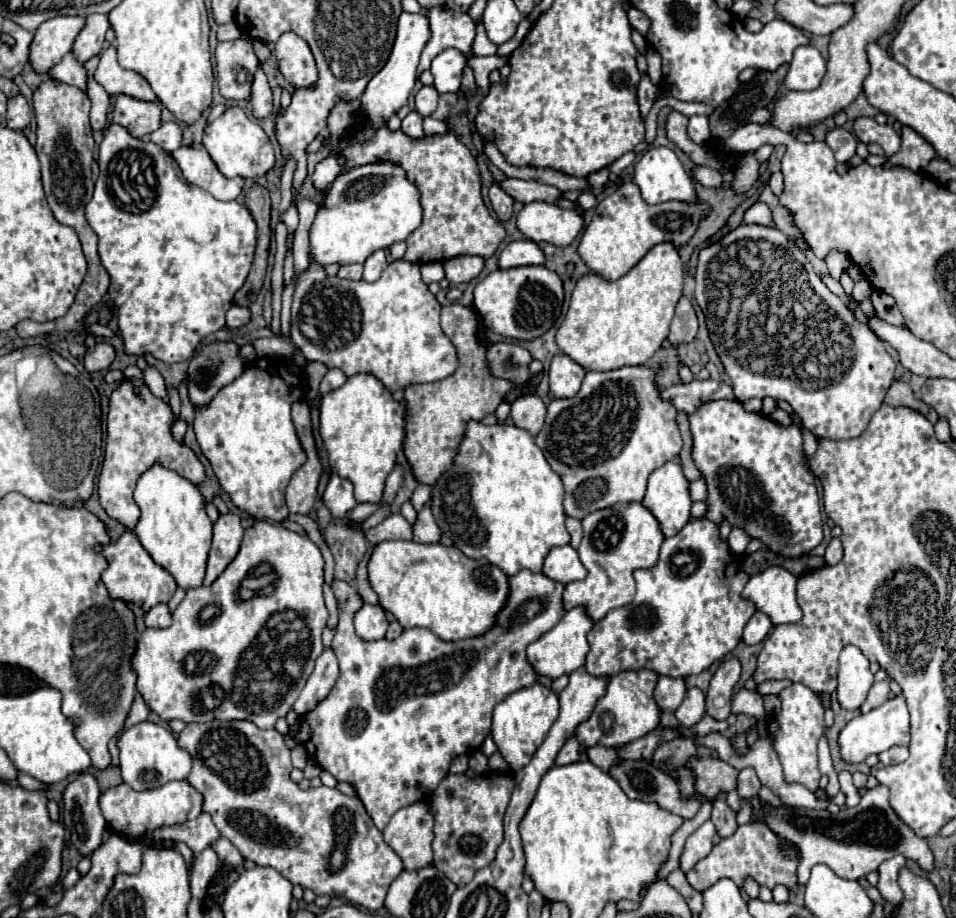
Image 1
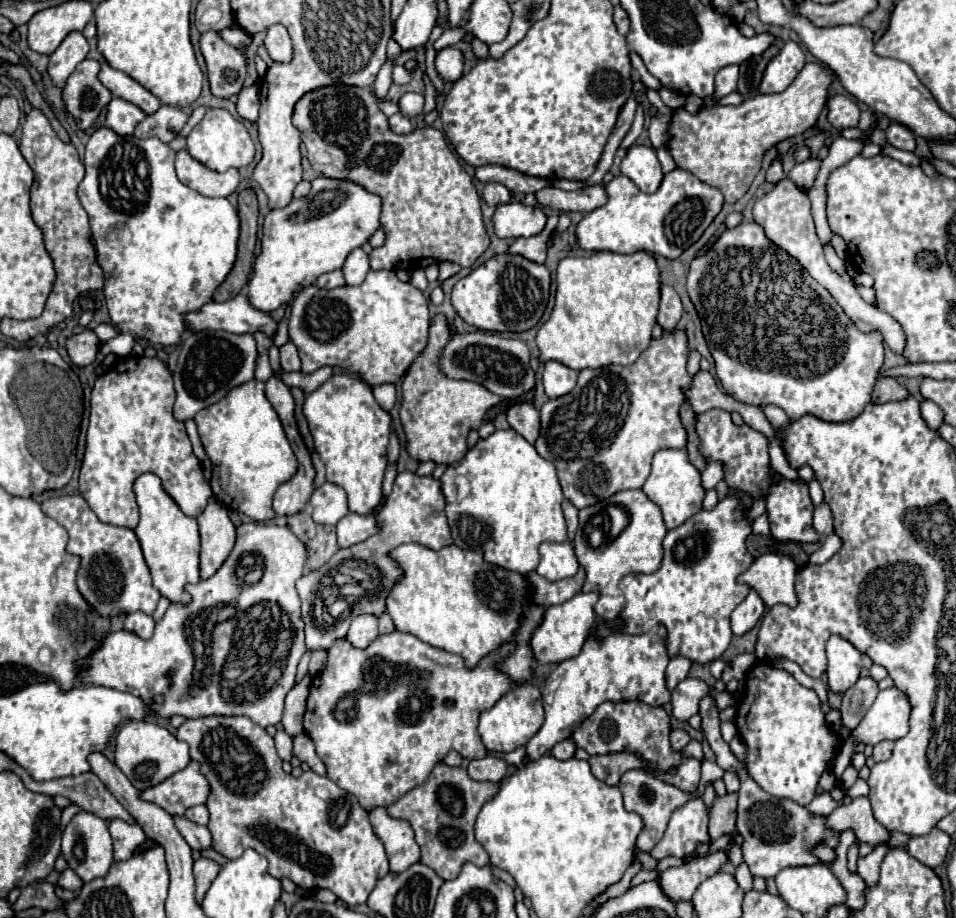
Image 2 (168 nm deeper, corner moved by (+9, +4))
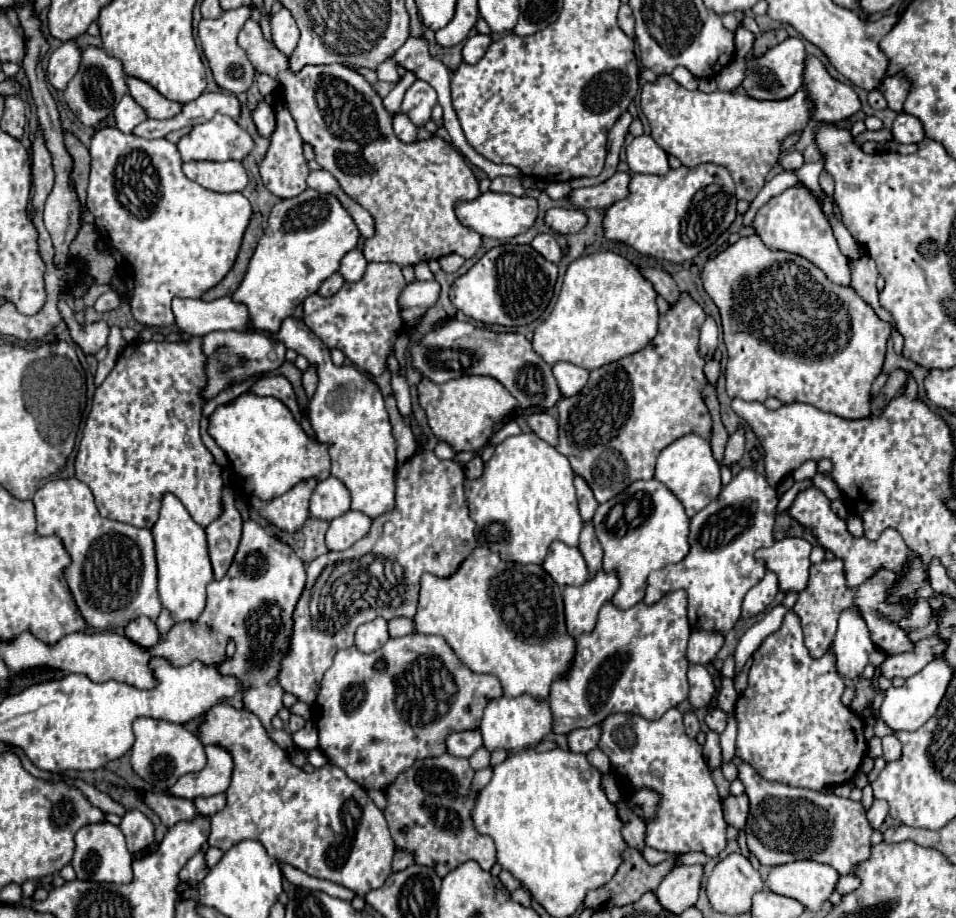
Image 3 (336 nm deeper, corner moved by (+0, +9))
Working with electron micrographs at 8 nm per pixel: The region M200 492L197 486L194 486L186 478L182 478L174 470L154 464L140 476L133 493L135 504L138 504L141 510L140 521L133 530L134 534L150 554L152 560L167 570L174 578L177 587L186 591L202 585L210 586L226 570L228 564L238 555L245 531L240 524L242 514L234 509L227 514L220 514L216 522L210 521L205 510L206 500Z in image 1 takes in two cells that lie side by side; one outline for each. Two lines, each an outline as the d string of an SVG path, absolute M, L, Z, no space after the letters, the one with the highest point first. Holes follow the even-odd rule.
M154 464L140 476L133 493L135 504L141 510L134 534L152 560L167 570L177 587L186 591L203 585L213 537L213 522L206 514L206 500L200 492L174 470Z
M231 509L227 514L220 514L213 523L213 537L203 585L210 586L238 555L245 531L240 524L241 518L240 512Z

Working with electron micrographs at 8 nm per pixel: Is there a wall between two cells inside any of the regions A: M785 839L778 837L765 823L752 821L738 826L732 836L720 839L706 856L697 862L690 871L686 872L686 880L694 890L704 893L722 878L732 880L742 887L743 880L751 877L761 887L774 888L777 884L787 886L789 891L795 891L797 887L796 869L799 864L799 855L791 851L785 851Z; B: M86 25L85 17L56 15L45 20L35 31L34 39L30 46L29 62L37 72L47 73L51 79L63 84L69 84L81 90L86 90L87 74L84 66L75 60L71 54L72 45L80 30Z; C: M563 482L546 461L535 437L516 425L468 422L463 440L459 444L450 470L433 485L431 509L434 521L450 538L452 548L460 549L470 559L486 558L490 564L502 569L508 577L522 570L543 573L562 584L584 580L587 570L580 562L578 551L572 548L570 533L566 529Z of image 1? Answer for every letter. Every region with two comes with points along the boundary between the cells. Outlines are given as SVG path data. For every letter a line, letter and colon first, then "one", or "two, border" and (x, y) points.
A: one
B: two, border (70, 53), (66, 53), (46, 72)
C: two, border (568, 543), (556, 545), (547, 553), (542, 564), (543, 572)

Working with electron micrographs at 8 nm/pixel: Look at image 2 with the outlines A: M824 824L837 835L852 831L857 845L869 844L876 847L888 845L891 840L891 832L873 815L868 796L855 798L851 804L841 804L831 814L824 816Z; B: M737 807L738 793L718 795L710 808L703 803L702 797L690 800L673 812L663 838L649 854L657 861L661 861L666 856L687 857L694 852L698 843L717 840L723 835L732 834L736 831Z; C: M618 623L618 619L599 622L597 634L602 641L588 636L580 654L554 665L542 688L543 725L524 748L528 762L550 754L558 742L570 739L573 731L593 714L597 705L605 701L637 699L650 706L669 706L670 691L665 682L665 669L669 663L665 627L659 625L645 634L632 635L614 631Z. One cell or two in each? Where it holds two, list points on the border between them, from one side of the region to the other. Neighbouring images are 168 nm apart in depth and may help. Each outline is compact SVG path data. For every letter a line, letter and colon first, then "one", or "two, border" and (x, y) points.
A: one
B: two, border (709, 808), (707, 833), (710, 840)
C: one

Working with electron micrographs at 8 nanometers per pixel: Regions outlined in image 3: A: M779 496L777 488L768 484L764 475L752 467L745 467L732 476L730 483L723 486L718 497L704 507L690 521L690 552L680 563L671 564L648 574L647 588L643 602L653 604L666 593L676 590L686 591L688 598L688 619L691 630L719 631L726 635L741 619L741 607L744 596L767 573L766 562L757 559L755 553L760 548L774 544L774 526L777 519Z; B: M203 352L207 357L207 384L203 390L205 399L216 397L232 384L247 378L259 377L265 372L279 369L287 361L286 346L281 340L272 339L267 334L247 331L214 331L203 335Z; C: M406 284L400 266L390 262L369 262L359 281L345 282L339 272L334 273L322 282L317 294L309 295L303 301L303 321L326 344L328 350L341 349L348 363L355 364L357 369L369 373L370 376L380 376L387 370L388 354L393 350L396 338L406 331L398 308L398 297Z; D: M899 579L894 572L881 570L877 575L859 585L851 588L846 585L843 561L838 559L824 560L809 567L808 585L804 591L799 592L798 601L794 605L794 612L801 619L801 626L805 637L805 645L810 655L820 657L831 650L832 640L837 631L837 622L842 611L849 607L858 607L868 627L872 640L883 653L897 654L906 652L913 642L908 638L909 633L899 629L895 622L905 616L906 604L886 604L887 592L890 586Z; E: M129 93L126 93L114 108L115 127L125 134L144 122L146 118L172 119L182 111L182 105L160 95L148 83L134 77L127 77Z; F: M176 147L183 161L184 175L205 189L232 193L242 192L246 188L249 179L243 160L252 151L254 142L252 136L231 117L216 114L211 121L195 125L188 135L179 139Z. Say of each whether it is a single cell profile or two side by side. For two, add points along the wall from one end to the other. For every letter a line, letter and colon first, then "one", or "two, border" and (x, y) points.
A: one
B: one
C: two, border (345, 282), (334, 294), (329, 296), (316, 294)
D: one
E: two, border (129, 93), (138, 105), (147, 117)
F: two, border (242, 160), (228, 159), (218, 161), (204, 159), (190, 160), (183, 163)

